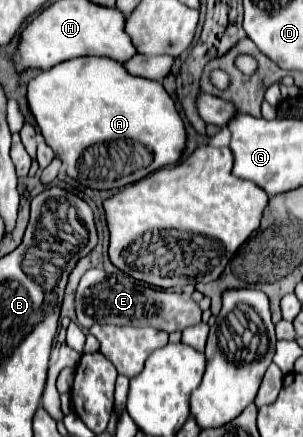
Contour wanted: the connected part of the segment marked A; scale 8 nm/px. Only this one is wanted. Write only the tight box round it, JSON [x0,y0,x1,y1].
[26,56,186,190]

